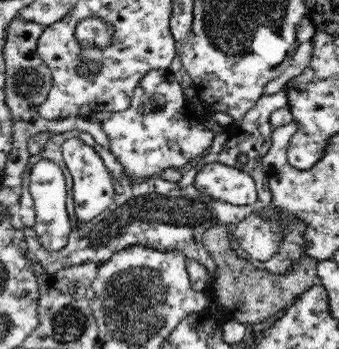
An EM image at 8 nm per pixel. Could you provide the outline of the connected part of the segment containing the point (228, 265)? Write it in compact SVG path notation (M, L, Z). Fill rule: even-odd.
M222 223L204 232L203 246L218 267L216 278L209 279L205 292L209 300L222 307L224 314L221 321L238 320L242 324L252 325L262 322L276 312L284 310L292 300L311 286L321 284L317 275L317 260L312 257L302 257L296 266L279 275L268 272L262 265L252 260L243 259L230 247L228 230Z

